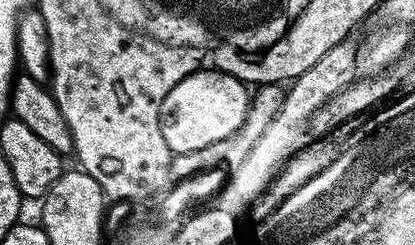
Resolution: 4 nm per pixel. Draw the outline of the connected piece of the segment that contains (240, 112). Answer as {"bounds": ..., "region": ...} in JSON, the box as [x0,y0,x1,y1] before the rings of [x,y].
{"bounds":[160,69,250,155],"region":[[[197,69],[178,81],[160,106],[162,137],[166,137],[166,145],[177,155],[205,149],[230,137],[247,115],[250,91],[246,84],[218,70],[204,70]]]}

